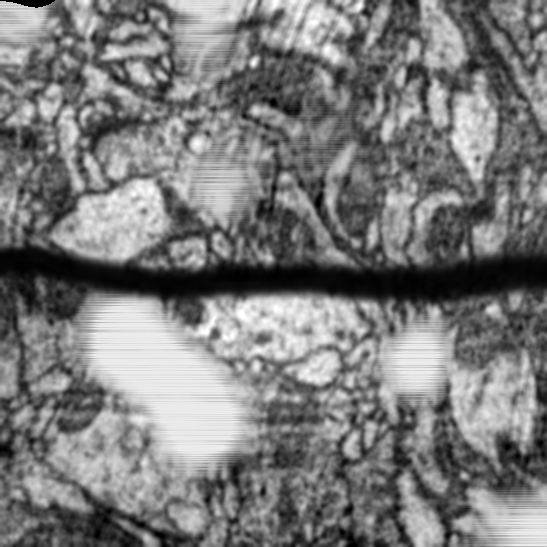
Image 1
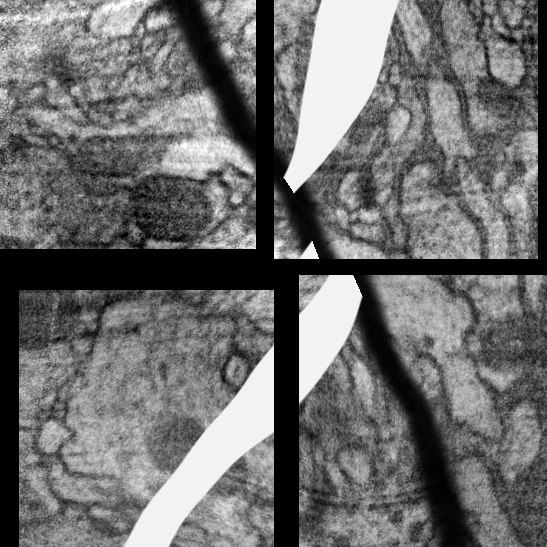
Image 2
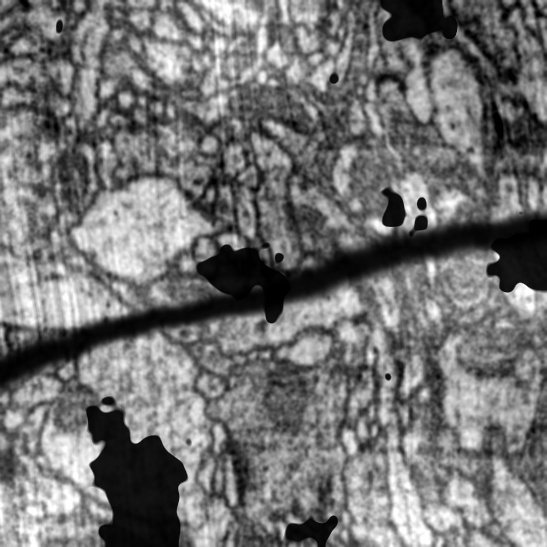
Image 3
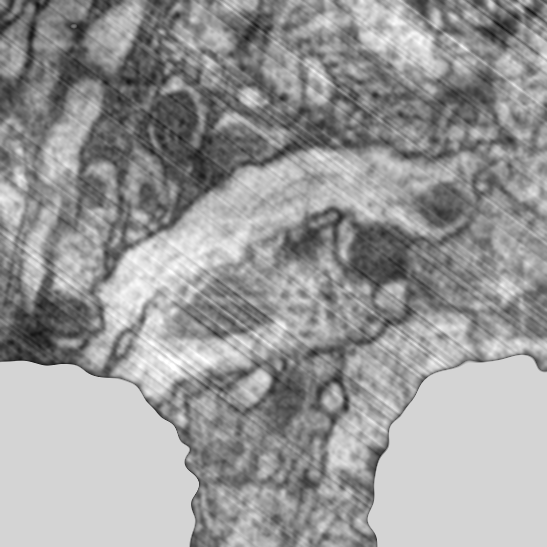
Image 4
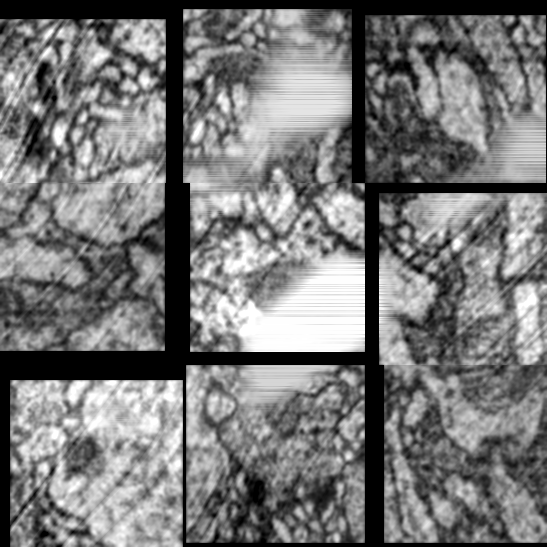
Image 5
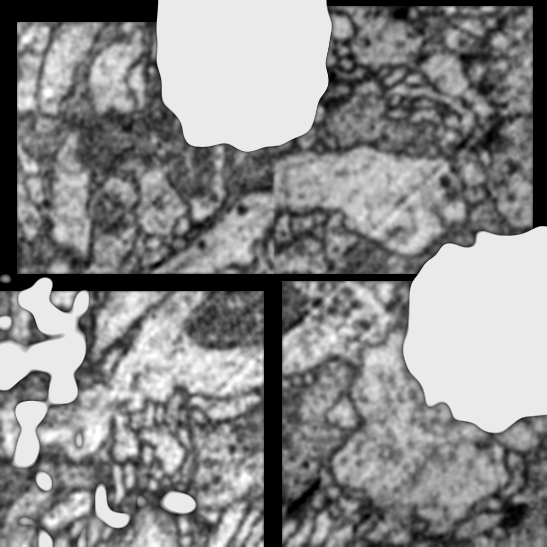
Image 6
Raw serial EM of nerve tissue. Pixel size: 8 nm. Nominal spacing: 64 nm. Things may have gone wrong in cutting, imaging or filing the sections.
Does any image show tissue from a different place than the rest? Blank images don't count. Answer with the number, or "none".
none

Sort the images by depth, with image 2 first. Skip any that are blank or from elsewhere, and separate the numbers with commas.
2, 4, 6, 5, 3, 1

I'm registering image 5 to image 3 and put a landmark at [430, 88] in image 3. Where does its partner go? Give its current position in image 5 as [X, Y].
[441, 95]

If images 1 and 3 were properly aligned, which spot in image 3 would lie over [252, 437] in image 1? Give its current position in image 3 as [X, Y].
[252, 424]

